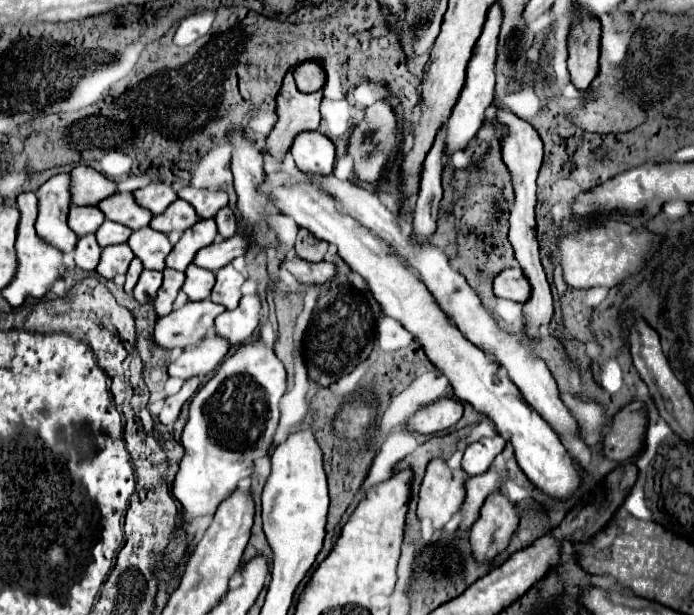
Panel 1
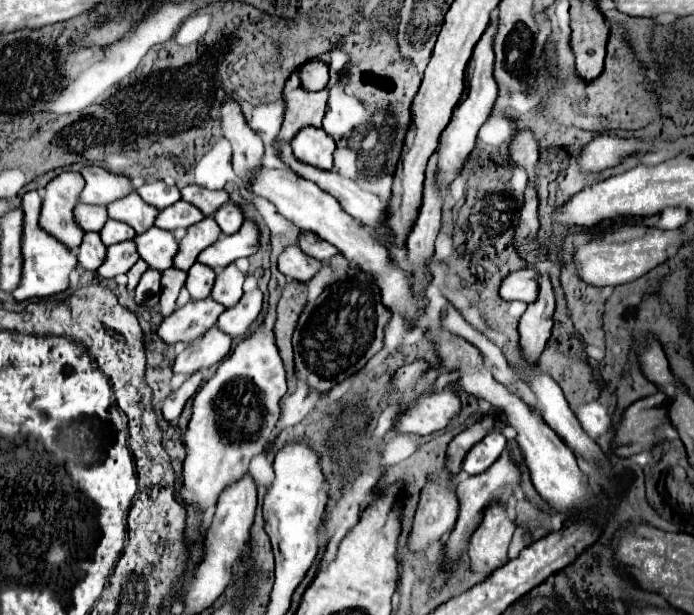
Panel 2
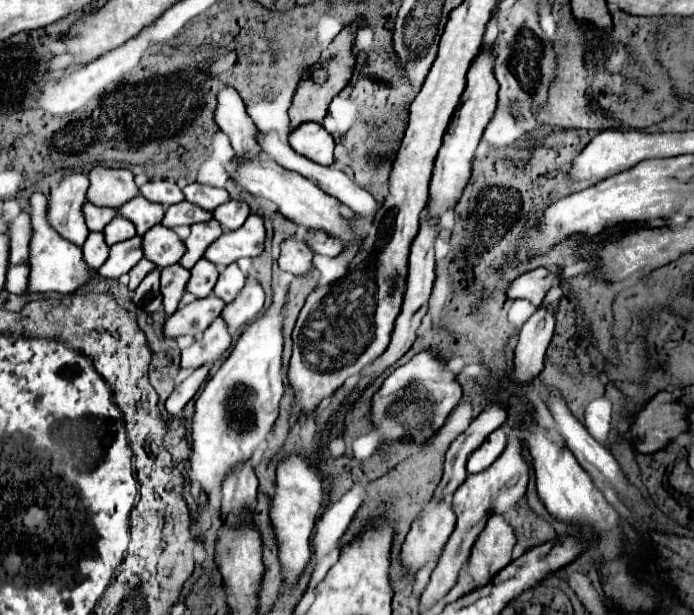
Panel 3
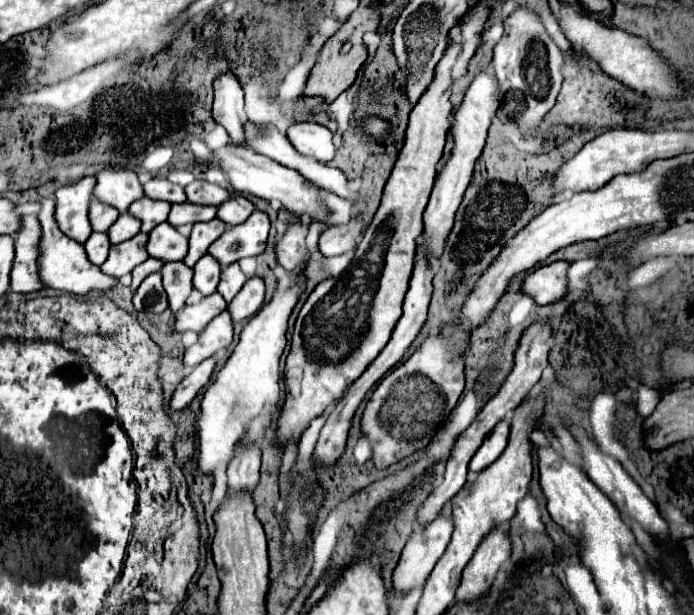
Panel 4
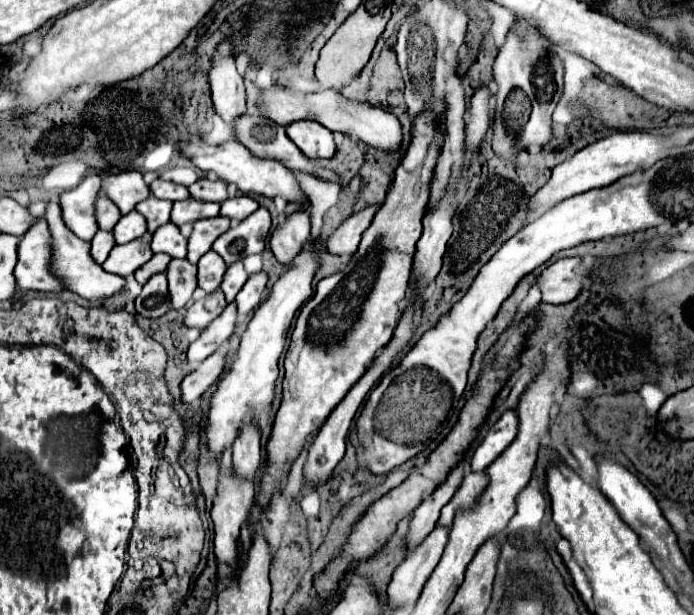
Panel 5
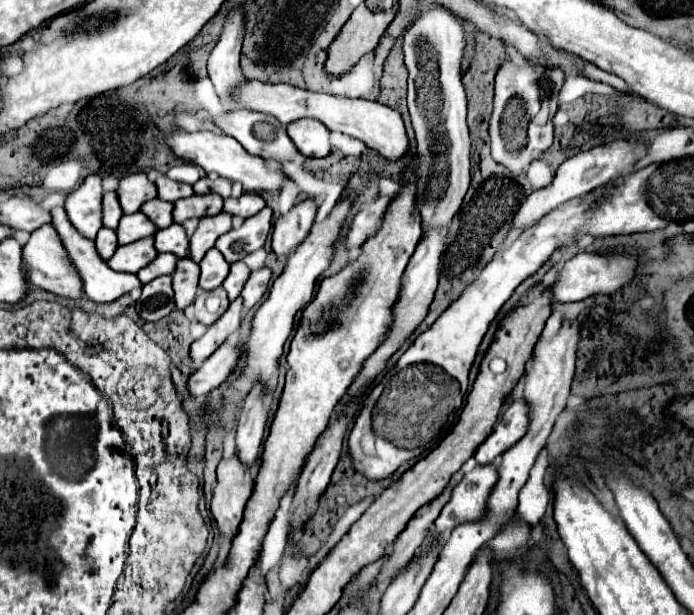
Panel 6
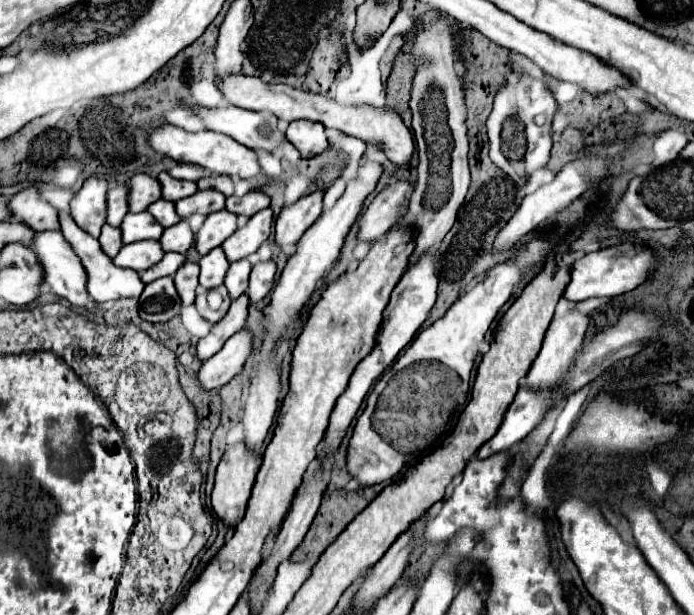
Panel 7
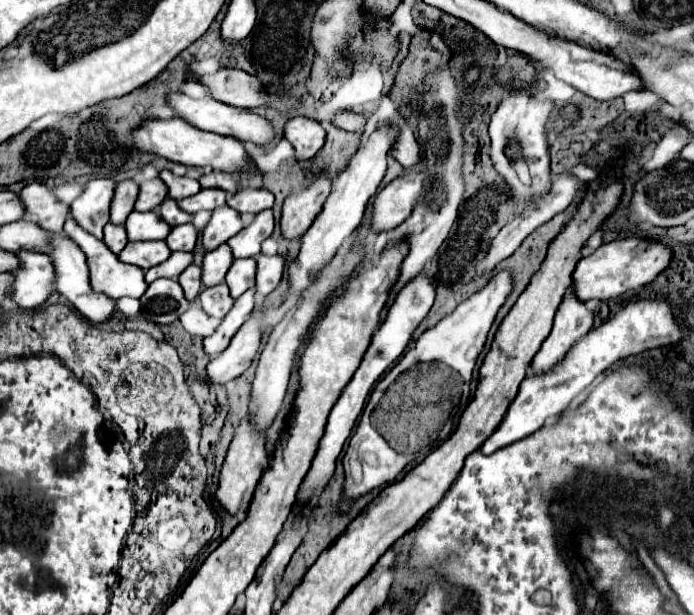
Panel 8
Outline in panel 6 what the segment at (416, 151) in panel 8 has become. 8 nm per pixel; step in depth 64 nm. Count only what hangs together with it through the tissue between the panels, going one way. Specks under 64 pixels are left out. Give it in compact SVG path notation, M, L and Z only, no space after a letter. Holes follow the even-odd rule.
M246 80L240 84L232 98L248 110L272 114L282 124L290 124L300 118L314 118L320 120L328 130L338 130L342 134L354 136L362 140L368 148L378 150L386 160L400 160L408 152L408 136L404 130L404 122L400 114L380 102L368 102L368 100L350 100L350 98L338 98L332 94L320 94L310 92L302 88L294 88L290 84L264 84L258 80Z

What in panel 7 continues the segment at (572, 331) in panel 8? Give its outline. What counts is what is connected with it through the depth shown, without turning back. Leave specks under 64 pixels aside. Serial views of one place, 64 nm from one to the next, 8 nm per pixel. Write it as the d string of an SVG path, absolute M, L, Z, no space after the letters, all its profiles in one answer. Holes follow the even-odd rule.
M570 308L566 310L560 318L554 318L548 332L546 332L546 338L542 342L542 348L540 348L540 354L536 356L536 360L532 362L528 374L526 374L526 386L528 388L558 388L560 382L564 380L568 368L572 366L578 350L582 348L582 342L584 342L584 334L586 334L586 328L590 324L590 316L576 310L576 308Z

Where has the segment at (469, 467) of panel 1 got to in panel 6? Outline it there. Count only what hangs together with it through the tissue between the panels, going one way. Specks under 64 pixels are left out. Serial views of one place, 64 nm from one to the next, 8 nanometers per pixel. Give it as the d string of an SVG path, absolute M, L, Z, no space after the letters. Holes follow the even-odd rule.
M516 398L510 408L498 420L494 432L478 446L474 458L478 464L490 464L508 448L512 448L526 432L530 424L530 406L524 398Z

